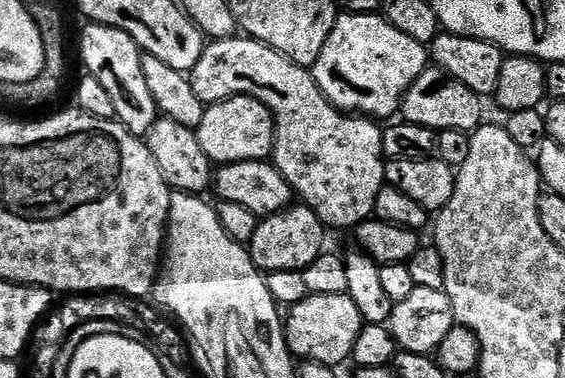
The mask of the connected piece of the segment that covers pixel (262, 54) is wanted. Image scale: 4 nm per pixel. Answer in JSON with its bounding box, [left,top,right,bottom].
[188,36,387,231]

